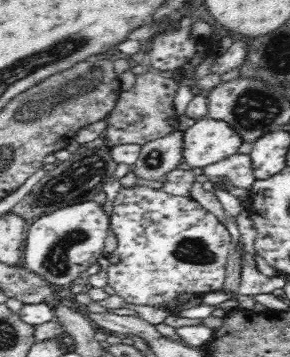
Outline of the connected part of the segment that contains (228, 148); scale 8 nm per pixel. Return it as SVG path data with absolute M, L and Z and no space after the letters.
M211 118L197 119L197 122L183 133L182 156L191 167L217 163L237 153L244 142L241 135L229 123Z

